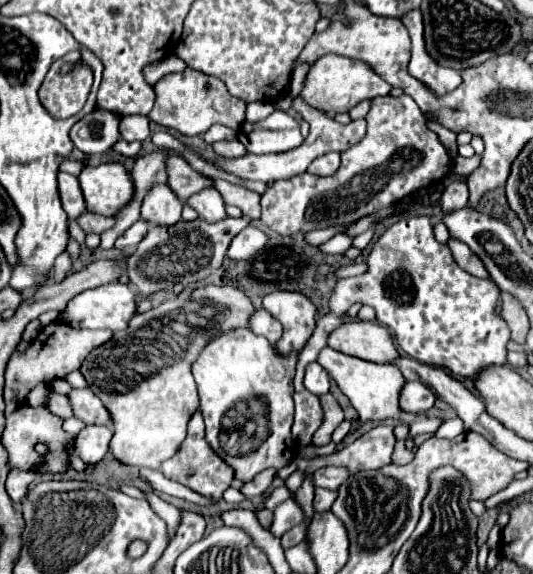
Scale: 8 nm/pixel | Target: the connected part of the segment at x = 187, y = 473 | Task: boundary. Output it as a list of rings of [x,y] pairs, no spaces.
[[[197,410],[191,420],[189,420],[189,428],[187,428],[187,438],[183,440],[183,446],[179,446],[177,454],[173,458],[169,458],[167,462],[163,462],[161,466],[161,472],[183,484],[183,486],[189,486],[191,490],[195,490],[197,494],[205,496],[205,498],[211,498],[211,500],[221,500],[221,494],[231,486],[231,480],[233,480],[233,468],[229,464],[225,464],[213,450],[211,446],[207,444],[205,440],[205,426],[203,426],[203,416],[201,412]]]

